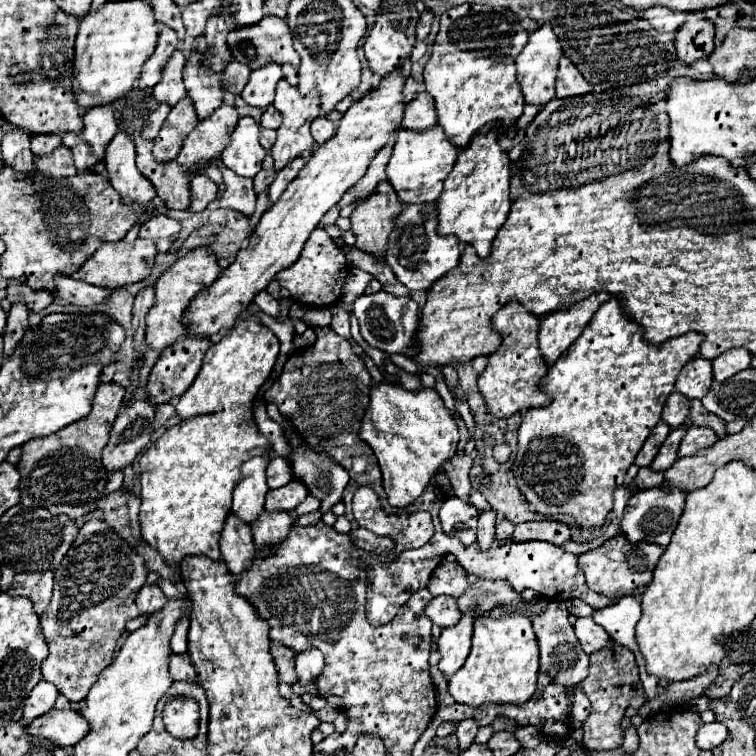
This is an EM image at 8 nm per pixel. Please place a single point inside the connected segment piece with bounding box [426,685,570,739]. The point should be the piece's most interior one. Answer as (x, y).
(547, 711)

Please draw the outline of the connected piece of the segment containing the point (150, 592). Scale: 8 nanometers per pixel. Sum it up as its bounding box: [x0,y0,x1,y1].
[136,583,166,615]

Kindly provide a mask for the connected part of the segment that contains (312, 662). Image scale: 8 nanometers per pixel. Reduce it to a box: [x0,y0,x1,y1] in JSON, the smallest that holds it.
[296,649,324,687]

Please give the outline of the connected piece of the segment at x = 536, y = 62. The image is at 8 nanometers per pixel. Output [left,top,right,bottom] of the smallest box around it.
[516,23,564,105]

